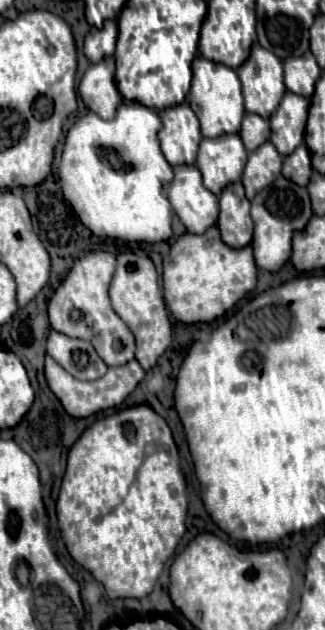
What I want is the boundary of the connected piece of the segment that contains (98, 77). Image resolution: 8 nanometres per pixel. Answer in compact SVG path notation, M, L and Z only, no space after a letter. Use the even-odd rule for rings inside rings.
M112 56L102 58L84 72L78 84L78 94L82 96L86 106L92 112L98 112L98 116L102 116L104 120L110 120L110 116L114 116L118 104L122 104L122 96L114 82Z

